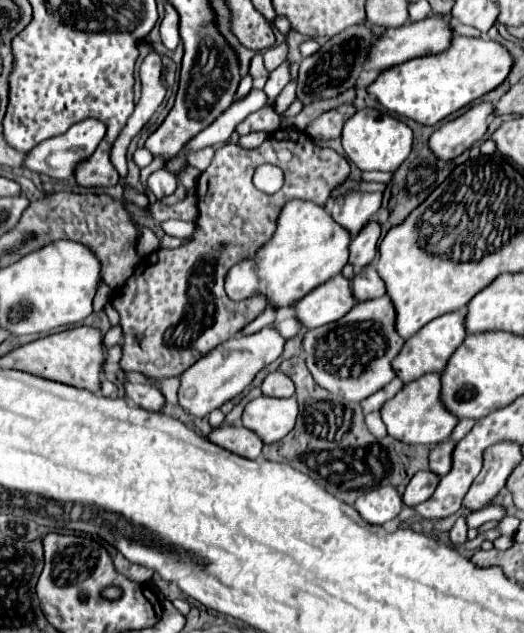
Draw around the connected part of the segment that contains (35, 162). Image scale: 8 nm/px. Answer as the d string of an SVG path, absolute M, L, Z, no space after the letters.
M84 119L76 125L72 125L68 133L64 133L60 137L46 139L46 141L38 143L38 147L28 151L24 157L24 167L30 171L38 171L42 175L54 177L54 179L70 179L74 165L78 161L86 159L88 155L92 155L92 151L98 147L102 137L104 137L104 125L98 119Z

